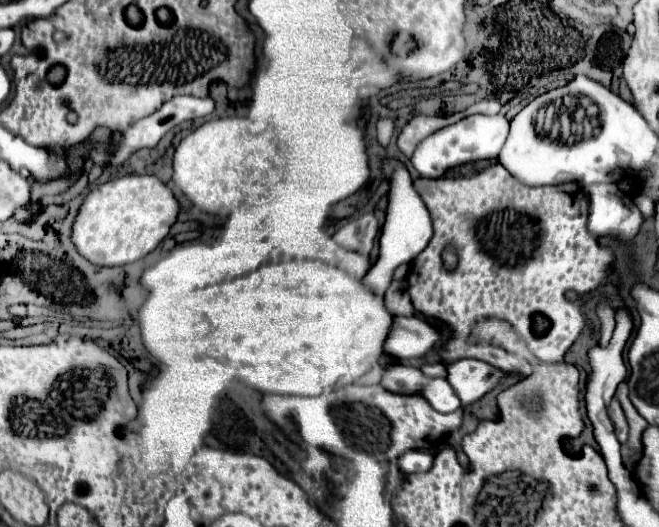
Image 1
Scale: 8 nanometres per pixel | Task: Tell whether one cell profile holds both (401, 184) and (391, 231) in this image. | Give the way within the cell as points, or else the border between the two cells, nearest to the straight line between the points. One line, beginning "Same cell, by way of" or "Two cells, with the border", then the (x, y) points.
Same cell, by way of (405, 209)

